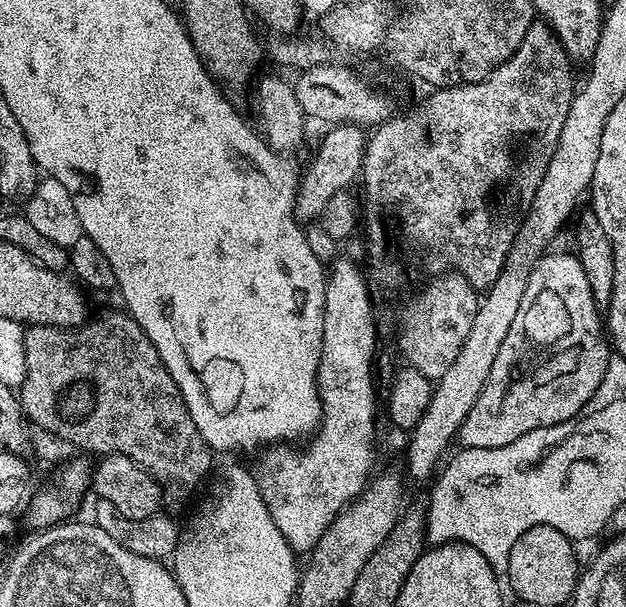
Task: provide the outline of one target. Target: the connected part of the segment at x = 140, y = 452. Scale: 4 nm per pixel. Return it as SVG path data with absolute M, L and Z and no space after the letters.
M124 310L109 311L92 319L79 327L36 324L24 328L25 376L19 388L19 398L26 420L34 428L67 437L82 452L94 451L97 457L131 457L131 461L155 477L168 498L169 495L173 499L187 498L201 482L206 482L215 455L203 433L195 429L195 421L191 421L179 385L175 385L171 373L167 373L147 333L143 333L141 326Z

